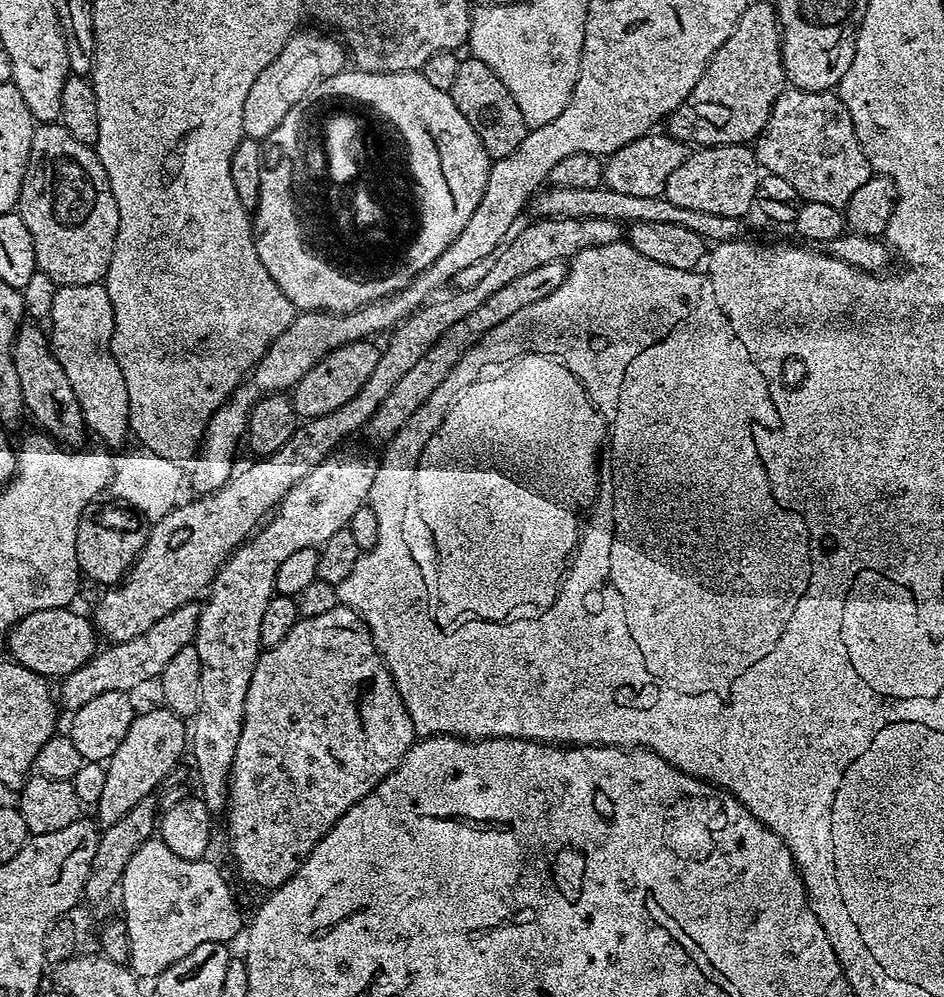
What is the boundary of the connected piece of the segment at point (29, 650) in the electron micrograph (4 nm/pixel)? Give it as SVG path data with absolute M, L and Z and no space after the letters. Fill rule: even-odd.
M43 608L34 614L26 614L13 626L8 634L6 651L17 664L34 670L34 674L49 678L63 678L78 670L98 651L98 629L91 619L88 620L67 608Z

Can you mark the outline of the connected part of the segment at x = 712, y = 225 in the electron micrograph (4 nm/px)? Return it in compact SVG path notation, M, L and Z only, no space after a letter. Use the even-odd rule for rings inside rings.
M601 186L590 190L573 188L545 187L534 197L535 215L537 217L564 217L576 219L600 218L617 222L674 222L700 235L706 242L735 240L741 235L741 217L726 218L722 214L702 214L702 210L686 210L686 206L674 206L665 196L638 197L637 195L618 194L617 191Z

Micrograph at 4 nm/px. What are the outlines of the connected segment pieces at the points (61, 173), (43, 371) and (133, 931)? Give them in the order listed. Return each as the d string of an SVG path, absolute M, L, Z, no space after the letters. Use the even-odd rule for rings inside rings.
M59 122L41 123L39 127L37 127L36 133L32 135L32 141L30 142L30 158L28 159L26 174L22 182L18 211L22 222L26 222L26 230L30 230L30 238L34 238L34 254L36 255L37 269L46 274L50 274L50 278L54 278L54 282L58 286L99 284L107 277L108 267L114 258L114 242L118 238L118 202L114 202L114 194L110 190L110 178L98 158L95 147L90 144L78 142L78 138L74 138L74 134L70 134L70 130L66 130L64 125Z
M25 322L16 331L16 341L12 347L12 361L18 370L18 383L22 386L24 407L29 417L33 416L41 424L43 431L64 446L80 446L86 437L82 406L70 387L66 370L58 366L58 358L52 352L52 342L47 331L39 323Z
M159 838L146 841L142 850L130 858L119 891L124 892L122 919L130 934L130 967L137 977L161 976L178 958L186 958L190 950L202 946L202 942L228 944L239 932L241 935L246 916L244 920L227 878L210 861L178 858Z

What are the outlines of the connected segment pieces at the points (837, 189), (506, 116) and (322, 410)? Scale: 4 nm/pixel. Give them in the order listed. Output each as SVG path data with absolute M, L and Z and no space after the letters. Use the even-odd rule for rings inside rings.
M785 87L784 93L774 102L774 106L770 110L770 118L766 122L766 126L760 131L759 136L757 136L754 141L754 151L756 153L756 160L760 163L761 169L763 169L767 175L786 178L786 182L790 182L790 186L794 186L794 190L798 190L801 201L823 202L826 205L834 206L841 210L850 202L850 198L854 195L854 190L859 190L862 186L862 182L866 182L874 175L874 170L868 165L866 154L858 142L858 134L854 130L854 122L846 110L846 106L840 101L839 95L837 95L835 91L804 92L801 88Z
M475 58L461 59L451 94L454 106L458 106L458 110L462 110L462 118L474 126L474 134L478 134L492 160L510 154L510 150L517 148L518 142L522 142L530 131L526 118L522 118L522 110L518 110L518 102L514 102L514 94L506 90L502 78L498 78L486 62Z
M371 339L359 340L338 346L326 358L322 358L318 363L299 380L295 388L291 389L290 399L296 407L297 417L311 418L330 414L330 410L338 410L338 406L346 406L358 390L362 390L366 378L374 371L374 366L378 366L378 358L381 354L379 347L375 348Z

